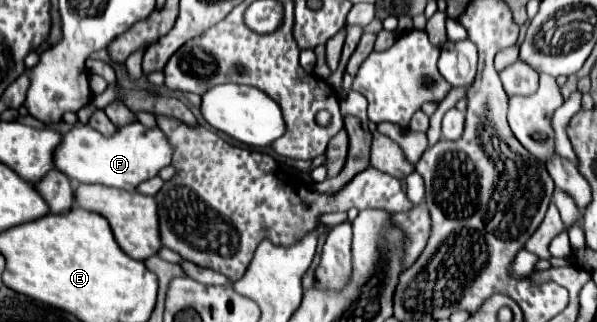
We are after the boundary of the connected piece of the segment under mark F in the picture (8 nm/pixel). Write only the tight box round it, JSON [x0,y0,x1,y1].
[53,122,171,190]

